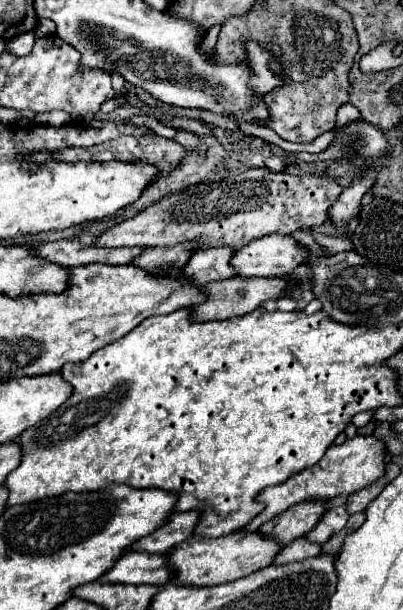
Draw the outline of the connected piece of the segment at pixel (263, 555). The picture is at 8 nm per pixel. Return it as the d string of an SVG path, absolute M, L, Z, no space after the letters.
M246 529L206 539L206 537L192 537L170 551L170 565L176 573L176 581L190 585L190 587L204 587L204 585L220 585L240 577L246 577L262 567L274 563L276 555L282 549L270 541L270 537L262 537L262 533L246 533Z

